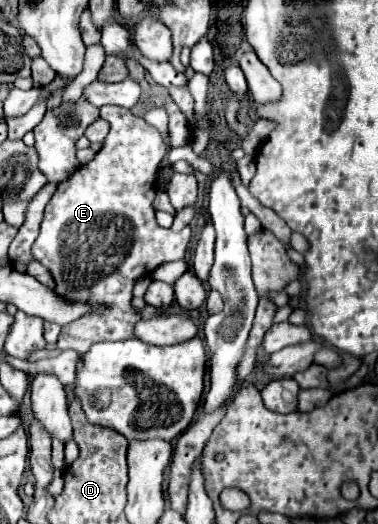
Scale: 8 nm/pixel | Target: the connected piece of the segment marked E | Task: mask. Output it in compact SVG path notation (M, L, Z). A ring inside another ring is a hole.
M105 106L105 108L101 108L101 118L111 124L111 130L109 130L109 134L107 134L107 138L105 138L103 148L95 154L95 158L93 158L89 164L83 164L81 168L77 168L69 180L65 180L65 182L61 182L61 184L57 186L57 192L53 194L53 198L49 200L49 204L45 206L45 218L43 218L43 224L41 224L41 234L39 234L39 238L35 240L35 244L33 244L33 258L35 258L37 262L41 262L41 264L51 272L51 276L53 276L53 280L55 280L55 284L57 284L57 286L55 286L57 296L61 296L63 300L93 304L93 310L91 310L89 314L81 316L81 318L79 318L77 322L73 322L73 324L63 326L63 328L61 328L61 334L59 334L59 340L57 340L57 348L59 348L59 350L75 350L79 356L85 354L85 352L89 352L89 348L91 348L95 342L127 340L127 338L133 336L133 326L135 326L135 322L141 320L141 318L137 316L137 310L135 310L133 304L131 304L135 282L137 282L141 276L151 274L157 266L161 266L161 264L165 264L165 262L173 262L173 260L185 258L185 250L187 250L192 234L191 226L187 226L184 230L181 230L181 232L173 232L173 230L161 228L161 226L155 222L155 210L153 210L153 206L151 206L151 202L153 202L153 190L155 190L153 184L155 184L155 176L157 176L157 170L159 170L159 162L163 160L163 156L165 156L165 152L167 152L167 146L165 146L165 142L163 142L163 138L161 138L161 134L159 134L159 130L153 128L151 124L147 124L143 118L133 116L129 110L119 108L119 106Z

